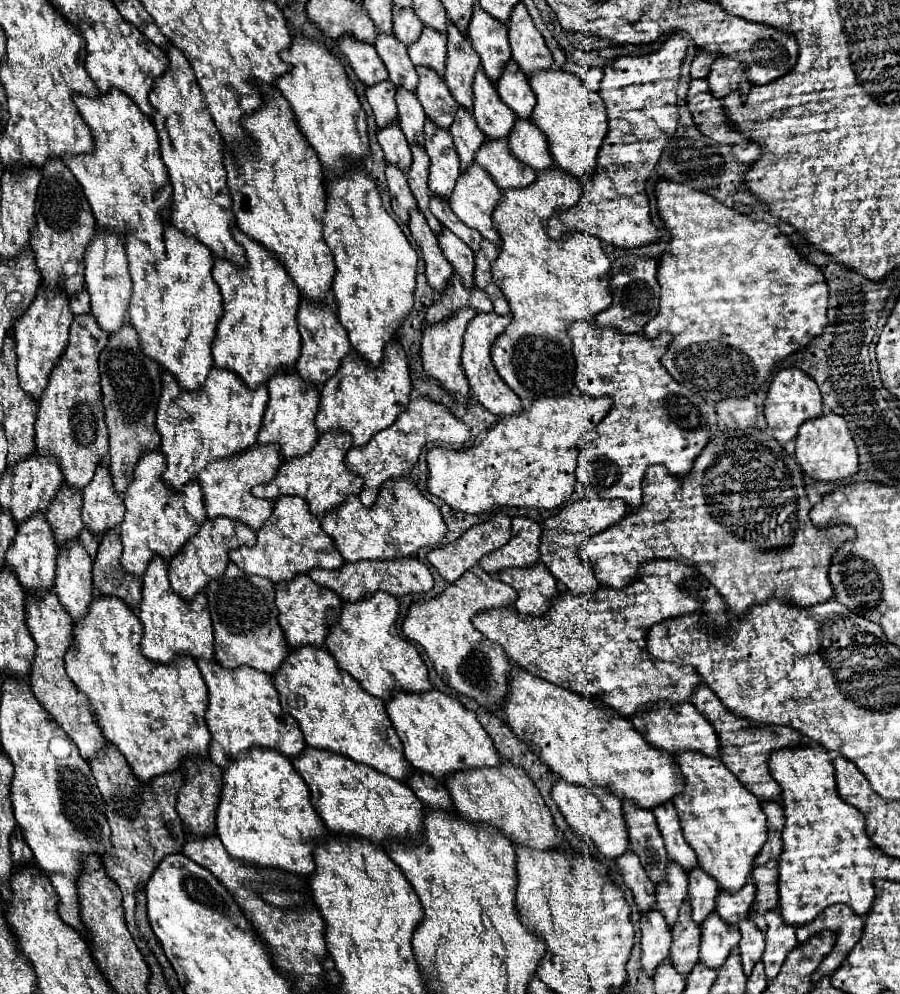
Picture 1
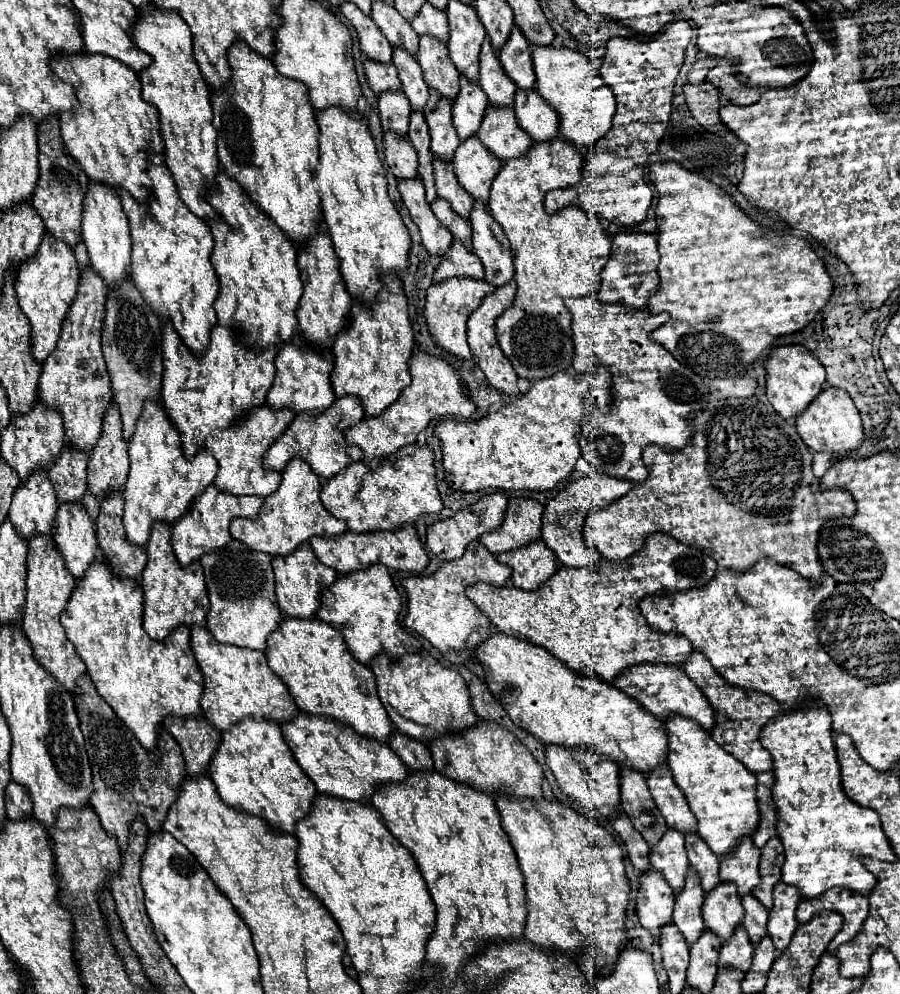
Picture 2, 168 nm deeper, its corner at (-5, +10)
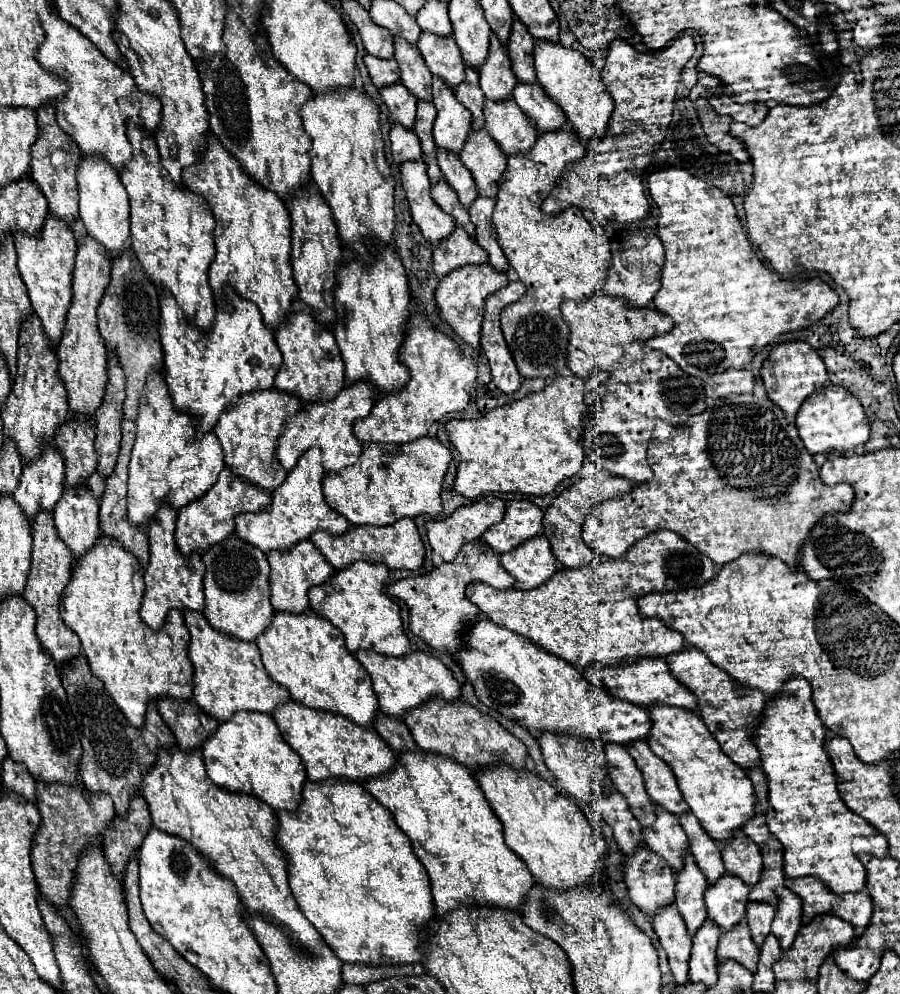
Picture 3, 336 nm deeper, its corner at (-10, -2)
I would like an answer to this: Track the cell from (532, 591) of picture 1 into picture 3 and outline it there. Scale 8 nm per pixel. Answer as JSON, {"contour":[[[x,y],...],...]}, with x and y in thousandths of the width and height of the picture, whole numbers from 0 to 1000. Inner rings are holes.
{"contour":[[[596,539],[571,551],[571,555],[558,557],[556,565],[562,575],[573,581],[571,592],[576,594],[591,594],[618,575],[618,561],[607,539]]]}

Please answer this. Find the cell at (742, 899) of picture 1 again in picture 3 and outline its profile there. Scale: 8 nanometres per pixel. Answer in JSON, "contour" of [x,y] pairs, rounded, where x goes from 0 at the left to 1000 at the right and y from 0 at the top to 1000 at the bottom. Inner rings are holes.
{"contour":[[[822,837],[813,847],[813,853],[802,853],[802,865],[807,877],[820,881],[829,891],[840,891],[847,879],[847,861],[844,853]]]}

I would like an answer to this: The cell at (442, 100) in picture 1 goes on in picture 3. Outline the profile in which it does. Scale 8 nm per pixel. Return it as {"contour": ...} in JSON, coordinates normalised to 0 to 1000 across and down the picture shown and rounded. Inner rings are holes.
{"contour":[[[469,32],[464,40],[464,50],[469,58],[473,60],[478,72],[487,78],[491,78],[498,89],[507,89],[516,80],[516,62],[511,60],[511,50],[507,48],[507,42],[502,36],[498,40],[480,36],[476,32]]]}

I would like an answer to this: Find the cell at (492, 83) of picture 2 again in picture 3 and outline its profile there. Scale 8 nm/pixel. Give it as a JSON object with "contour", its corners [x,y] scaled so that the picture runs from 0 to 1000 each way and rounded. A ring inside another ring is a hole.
{"contour":[[[547,34],[544,36],[544,54],[533,68],[533,89],[538,91],[542,101],[560,103],[569,99],[569,91],[576,85],[567,60],[562,54],[562,48],[556,44],[556,40]]]}

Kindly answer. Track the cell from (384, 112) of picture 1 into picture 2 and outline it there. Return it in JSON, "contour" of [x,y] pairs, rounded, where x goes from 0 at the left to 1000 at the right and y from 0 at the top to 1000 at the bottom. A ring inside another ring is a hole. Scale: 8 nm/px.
{"contour":[[[406,60],[406,74],[412,91],[419,97],[430,91],[443,91],[441,68],[437,64],[419,64],[417,60]]]}

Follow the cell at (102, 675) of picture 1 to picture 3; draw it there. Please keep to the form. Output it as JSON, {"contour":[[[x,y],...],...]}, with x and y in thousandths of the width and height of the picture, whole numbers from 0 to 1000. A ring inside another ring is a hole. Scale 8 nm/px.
{"contour":[[[111,539],[107,549],[84,565],[80,584],[76,592],[69,596],[71,628],[87,638],[102,678],[116,686],[118,696],[124,700],[129,710],[140,720],[140,724],[151,732],[160,730],[162,710],[167,704],[178,704],[178,702],[211,704],[216,698],[216,670],[209,662],[211,636],[204,628],[202,618],[187,616],[187,628],[182,628],[178,636],[169,636],[156,622],[158,600],[160,600],[158,569],[144,555],[136,553],[129,543],[116,539]]]}

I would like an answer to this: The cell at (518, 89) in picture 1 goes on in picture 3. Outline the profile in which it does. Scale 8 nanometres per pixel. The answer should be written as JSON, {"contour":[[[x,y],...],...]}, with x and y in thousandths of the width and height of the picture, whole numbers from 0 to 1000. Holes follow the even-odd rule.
{"contour":[[[571,18],[569,26],[569,36],[564,42],[564,56],[569,62],[569,70],[580,85],[593,85],[596,82],[596,72],[593,72],[593,60],[591,60],[591,50],[593,50],[593,40],[587,36],[587,30],[582,24],[578,24]]]}

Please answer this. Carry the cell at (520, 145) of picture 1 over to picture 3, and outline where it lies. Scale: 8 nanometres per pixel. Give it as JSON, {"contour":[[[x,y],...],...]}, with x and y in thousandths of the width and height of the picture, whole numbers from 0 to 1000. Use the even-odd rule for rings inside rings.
{"contour":[[[576,85],[571,93],[571,101],[578,111],[593,123],[600,135],[620,133],[629,125],[627,113],[604,97],[604,91],[598,85]]]}

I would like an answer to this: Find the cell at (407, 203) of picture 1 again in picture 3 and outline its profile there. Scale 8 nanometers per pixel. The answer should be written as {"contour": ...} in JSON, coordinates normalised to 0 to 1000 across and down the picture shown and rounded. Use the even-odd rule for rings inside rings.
{"contour":[[[436,127],[433,143],[436,143],[436,147],[433,147],[436,159],[438,159],[440,165],[462,163],[462,161],[469,159],[464,137],[458,131],[451,131],[451,129],[444,129],[444,127]]]}

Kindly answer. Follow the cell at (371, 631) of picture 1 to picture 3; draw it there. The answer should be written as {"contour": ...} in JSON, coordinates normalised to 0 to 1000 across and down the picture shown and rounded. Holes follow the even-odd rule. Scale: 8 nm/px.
{"contour":[[[396,565],[384,573],[373,575],[364,586],[351,590],[342,596],[344,614],[367,624],[373,632],[380,634],[384,652],[396,658],[398,654],[413,654],[431,660],[451,660],[458,656],[456,646],[447,634],[444,610],[433,604],[427,596],[431,581],[431,571],[422,567]]]}

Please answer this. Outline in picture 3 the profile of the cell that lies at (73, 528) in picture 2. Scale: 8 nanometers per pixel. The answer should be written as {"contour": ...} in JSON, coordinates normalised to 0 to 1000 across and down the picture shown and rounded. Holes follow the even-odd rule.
{"contour":[[[98,489],[89,491],[73,491],[69,501],[64,503],[60,511],[60,527],[64,533],[67,543],[80,553],[82,561],[91,561],[98,553],[104,551],[109,539],[111,539],[111,527],[109,527],[109,503],[100,497]]]}

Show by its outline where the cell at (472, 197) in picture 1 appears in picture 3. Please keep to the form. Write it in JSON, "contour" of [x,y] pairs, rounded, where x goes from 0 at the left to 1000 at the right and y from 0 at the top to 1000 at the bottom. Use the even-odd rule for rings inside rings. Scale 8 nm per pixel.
{"contour":[[[538,129],[520,135],[516,151],[511,153],[511,161],[524,173],[531,195],[551,201],[553,183],[562,171],[562,155],[558,155]]]}

